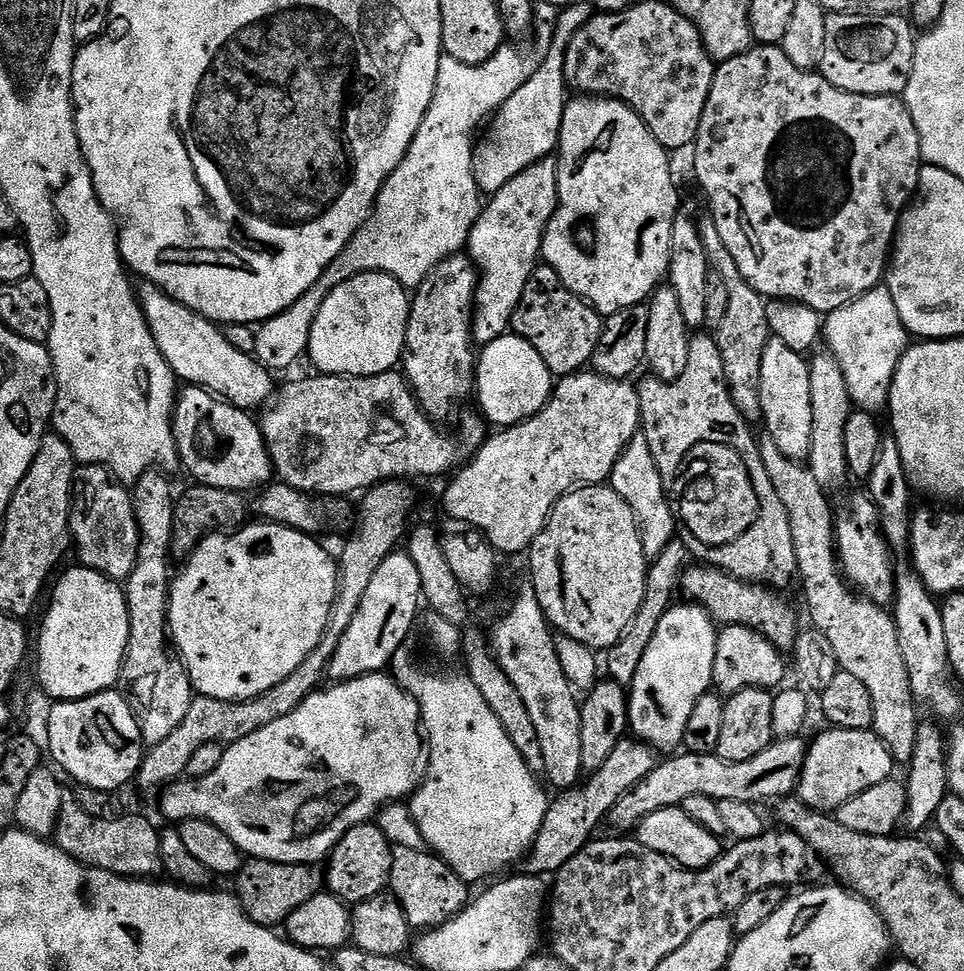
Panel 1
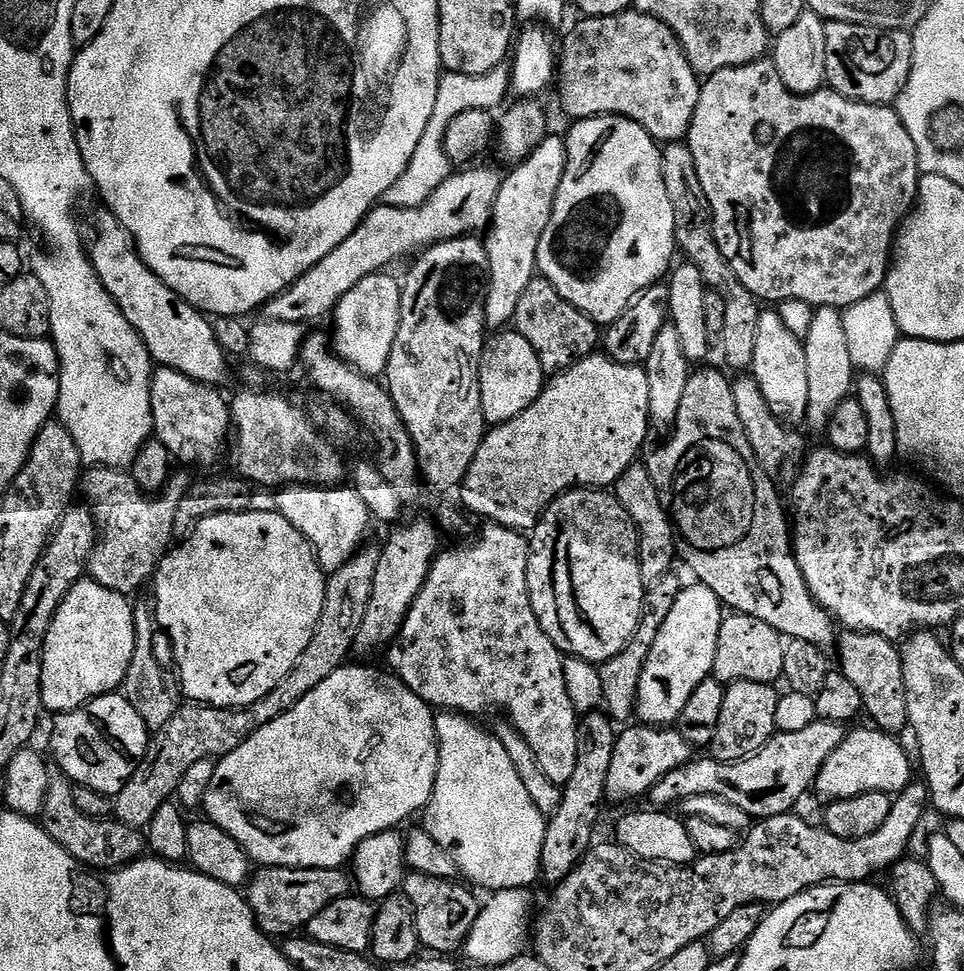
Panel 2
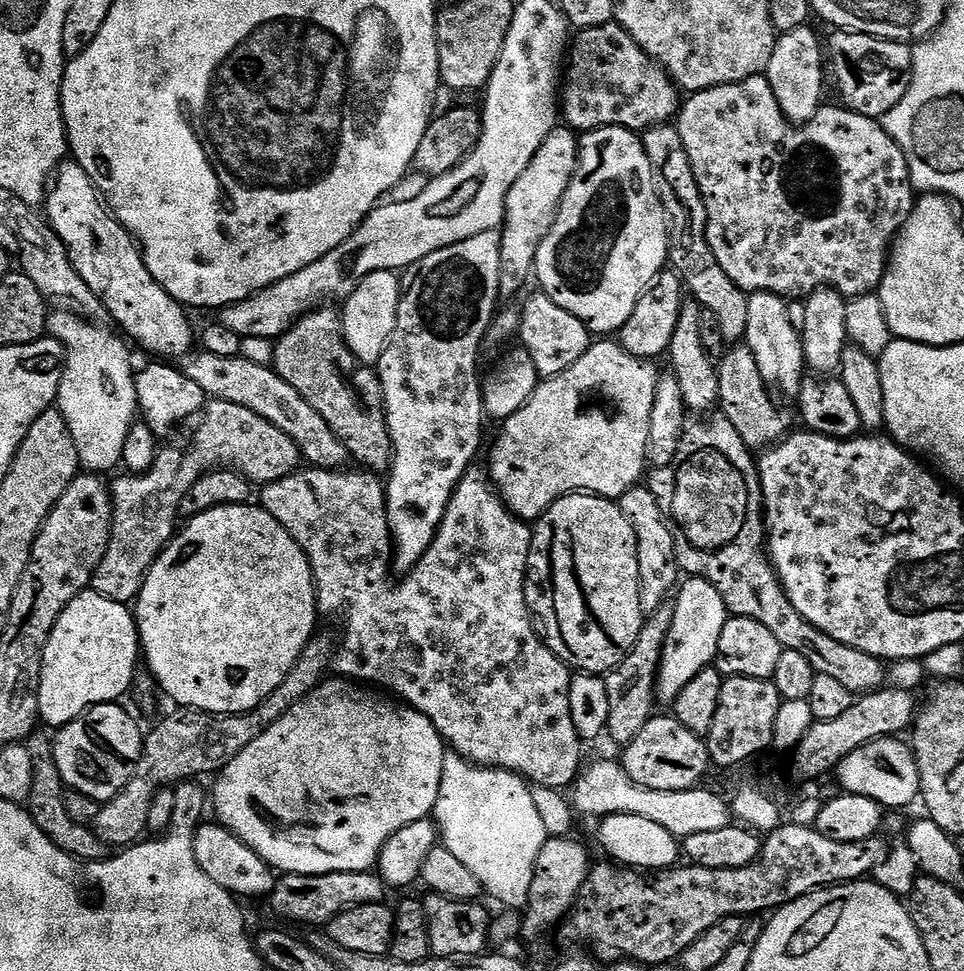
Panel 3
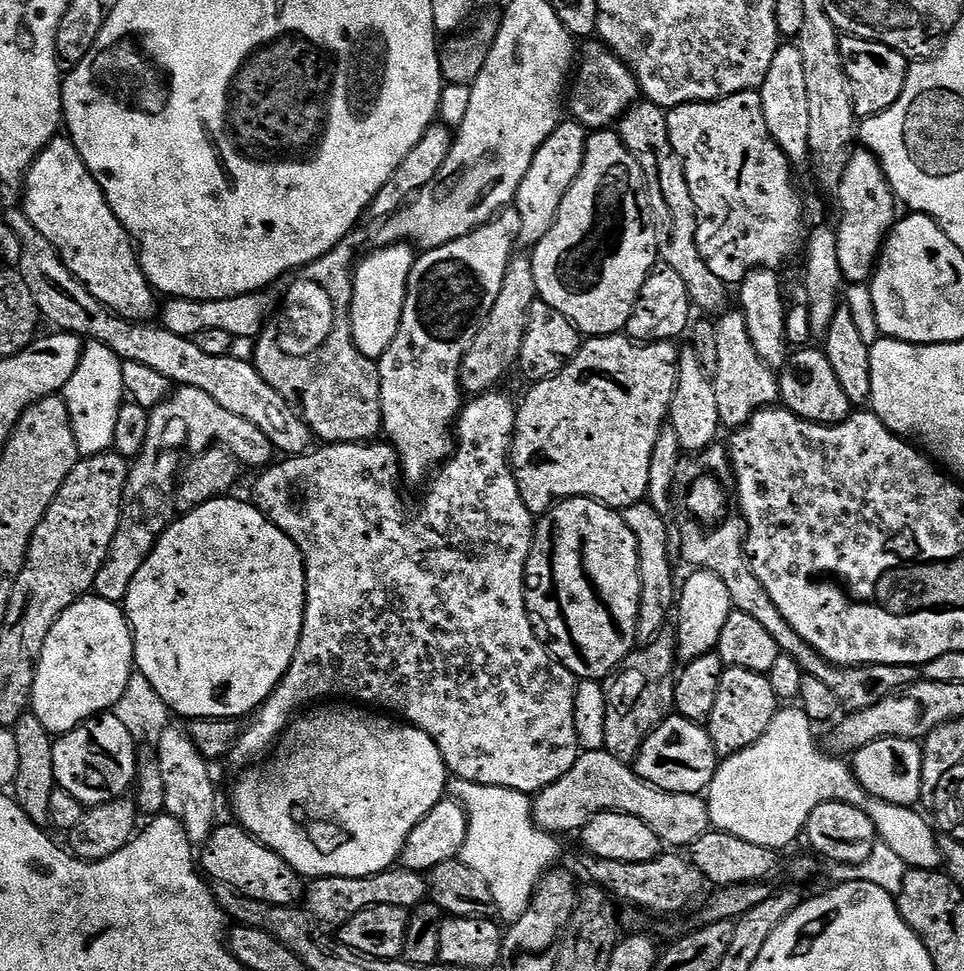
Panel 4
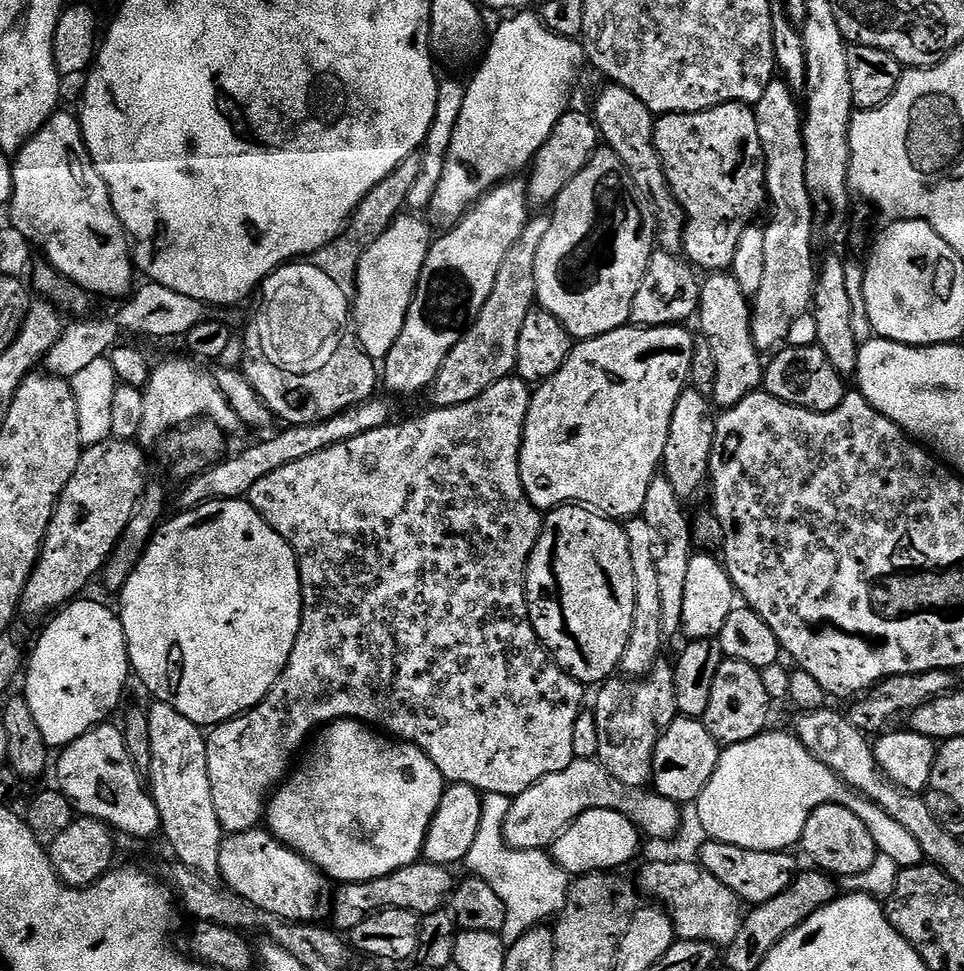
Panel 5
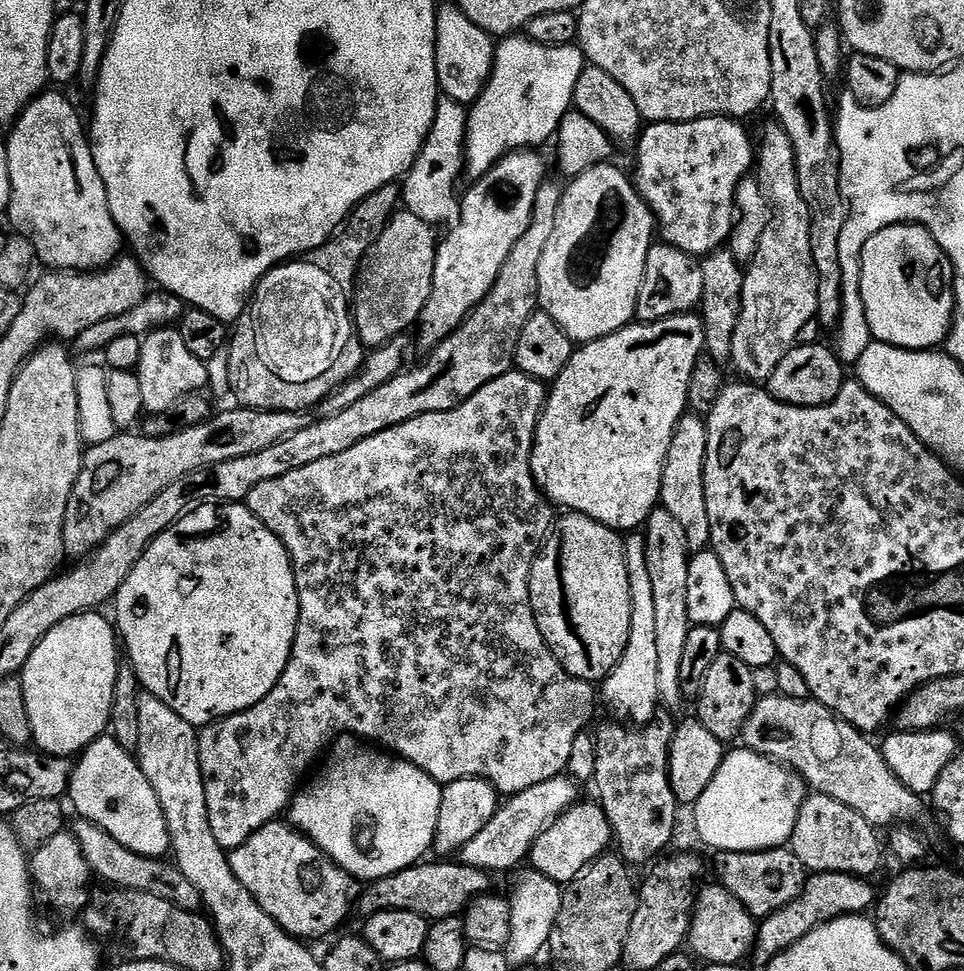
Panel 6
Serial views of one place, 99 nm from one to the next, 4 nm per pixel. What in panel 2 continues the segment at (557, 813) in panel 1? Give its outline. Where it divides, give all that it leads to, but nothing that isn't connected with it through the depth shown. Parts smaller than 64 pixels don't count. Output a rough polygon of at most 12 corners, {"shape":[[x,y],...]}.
{"shape":[[672,726],[619,733],[609,801],[643,797],[693,759]]}

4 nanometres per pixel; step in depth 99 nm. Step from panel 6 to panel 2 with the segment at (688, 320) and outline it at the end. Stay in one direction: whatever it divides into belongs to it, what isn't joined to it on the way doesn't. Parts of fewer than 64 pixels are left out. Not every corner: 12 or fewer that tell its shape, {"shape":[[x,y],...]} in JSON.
{"shape":[[593,354],[489,427],[462,485],[531,533],[608,490],[650,429],[640,366]]}

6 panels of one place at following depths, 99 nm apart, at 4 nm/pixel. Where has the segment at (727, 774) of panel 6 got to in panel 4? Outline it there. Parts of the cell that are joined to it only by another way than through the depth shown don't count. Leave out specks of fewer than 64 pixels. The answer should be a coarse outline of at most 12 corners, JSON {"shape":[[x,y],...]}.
{"shape":[[798,706],[725,757],[709,823],[783,850],[828,801],[909,869],[943,865],[929,819],[869,794]]}

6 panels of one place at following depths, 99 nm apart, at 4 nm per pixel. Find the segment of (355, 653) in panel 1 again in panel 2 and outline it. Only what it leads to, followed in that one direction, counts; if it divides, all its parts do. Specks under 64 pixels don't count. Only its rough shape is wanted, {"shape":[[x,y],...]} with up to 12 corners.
{"shape":[[431,519],[382,544],[357,653],[387,649],[442,548]]}

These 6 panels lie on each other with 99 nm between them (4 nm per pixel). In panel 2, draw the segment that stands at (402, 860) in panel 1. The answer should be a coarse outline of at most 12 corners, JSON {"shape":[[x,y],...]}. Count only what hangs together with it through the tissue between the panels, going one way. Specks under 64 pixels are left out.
{"shape":[[409,871],[414,905],[429,953],[463,949],[482,907],[456,880]]}

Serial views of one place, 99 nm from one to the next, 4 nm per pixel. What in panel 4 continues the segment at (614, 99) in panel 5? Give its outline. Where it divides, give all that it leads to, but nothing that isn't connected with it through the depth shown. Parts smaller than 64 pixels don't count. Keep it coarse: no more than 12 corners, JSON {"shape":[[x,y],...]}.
{"shape":[[637,102],[620,117],[626,150],[656,204],[658,256],[701,313],[729,285],[696,245],[696,207],[670,142],[668,112]]}

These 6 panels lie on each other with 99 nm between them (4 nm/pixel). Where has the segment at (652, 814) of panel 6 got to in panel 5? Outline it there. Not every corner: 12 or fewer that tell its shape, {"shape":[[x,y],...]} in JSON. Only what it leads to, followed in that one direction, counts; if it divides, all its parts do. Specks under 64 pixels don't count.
{"shape":[[673,665],[609,678],[594,711],[598,759],[627,788],[652,784],[677,718]]}

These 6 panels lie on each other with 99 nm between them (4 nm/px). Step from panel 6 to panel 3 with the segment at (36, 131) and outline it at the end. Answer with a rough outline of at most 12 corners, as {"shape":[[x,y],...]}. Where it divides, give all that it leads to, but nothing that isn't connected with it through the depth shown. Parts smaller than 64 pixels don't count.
{"shape":[[75,162],[46,221],[111,323],[157,357],[187,356],[185,305]]}

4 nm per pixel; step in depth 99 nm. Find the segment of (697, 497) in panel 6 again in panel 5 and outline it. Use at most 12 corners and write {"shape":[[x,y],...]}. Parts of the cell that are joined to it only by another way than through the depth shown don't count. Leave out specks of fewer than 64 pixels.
{"shape":[[691,386],[670,418],[662,474],[685,502],[709,483],[717,409]]}

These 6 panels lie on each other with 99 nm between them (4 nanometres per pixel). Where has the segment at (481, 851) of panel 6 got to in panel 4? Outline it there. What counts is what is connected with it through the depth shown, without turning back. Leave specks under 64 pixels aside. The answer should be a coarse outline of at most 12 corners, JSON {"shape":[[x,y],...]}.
{"shape":[[603,750],[581,751],[535,793],[544,832],[579,833],[599,812],[630,814],[661,845],[710,828],[703,795],[674,794]]}

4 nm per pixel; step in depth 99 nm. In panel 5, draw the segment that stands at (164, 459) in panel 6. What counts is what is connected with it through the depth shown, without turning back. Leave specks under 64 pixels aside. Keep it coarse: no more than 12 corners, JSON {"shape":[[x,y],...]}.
{"shape":[[85,447],[26,582],[55,613],[112,559],[149,483],[145,449]]}

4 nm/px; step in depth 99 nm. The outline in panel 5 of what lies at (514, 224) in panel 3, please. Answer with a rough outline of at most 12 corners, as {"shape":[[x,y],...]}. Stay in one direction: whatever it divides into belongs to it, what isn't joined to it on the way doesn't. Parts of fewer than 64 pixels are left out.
{"shape":[[569,110],[532,157],[533,205],[551,205],[601,147],[596,121]]}

